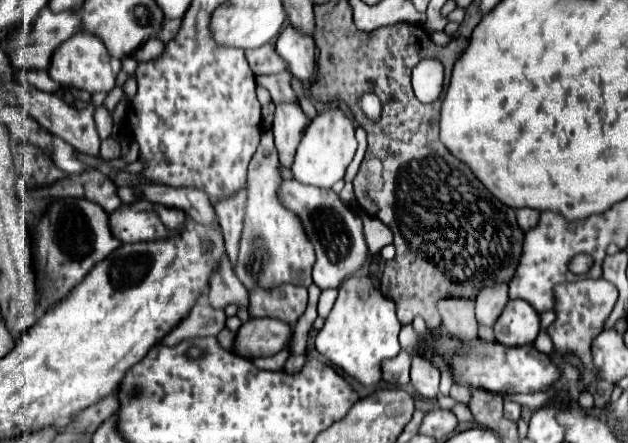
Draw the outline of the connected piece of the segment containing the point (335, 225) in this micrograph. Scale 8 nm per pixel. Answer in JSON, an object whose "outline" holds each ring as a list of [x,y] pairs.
{"outline":[[[295,179],[283,181],[277,193],[279,193],[277,197],[285,205],[285,209],[293,211],[299,217],[299,221],[305,229],[305,235],[309,237],[309,241],[315,247],[317,261],[313,267],[313,283],[319,289],[339,287],[347,275],[351,275],[363,267],[365,257],[369,253],[365,239],[363,239],[363,223],[357,215],[353,215],[347,209],[347,205],[339,199],[339,195],[335,195],[331,189],[325,191],[325,189],[301,185]]]}

